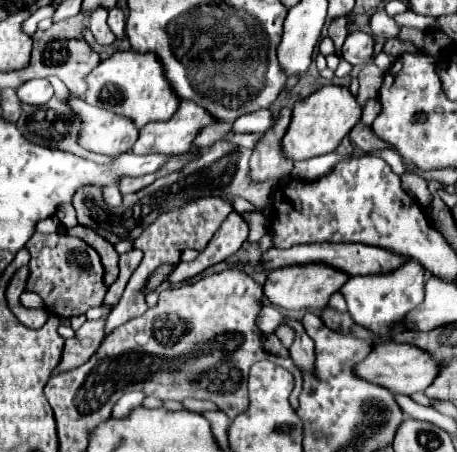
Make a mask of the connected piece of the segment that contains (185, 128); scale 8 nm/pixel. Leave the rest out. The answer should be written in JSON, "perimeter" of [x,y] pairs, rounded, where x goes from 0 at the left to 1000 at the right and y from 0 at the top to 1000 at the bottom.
{"perimeter":[[[400,221],[392,243],[383,248],[383,257],[374,265],[330,270],[330,274],[309,283],[309,296],[304,296],[304,310],[291,323],[291,336],[295,341],[335,341],[335,336],[348,336],[348,341],[400,341],[400,336],[414,336],[418,323],[422,323],[422,310],[431,305],[431,296],[449,279],[470,274],[470,270],[475,265],[449,239],[440,239],[435,230],[427,230],[418,221]]]}

